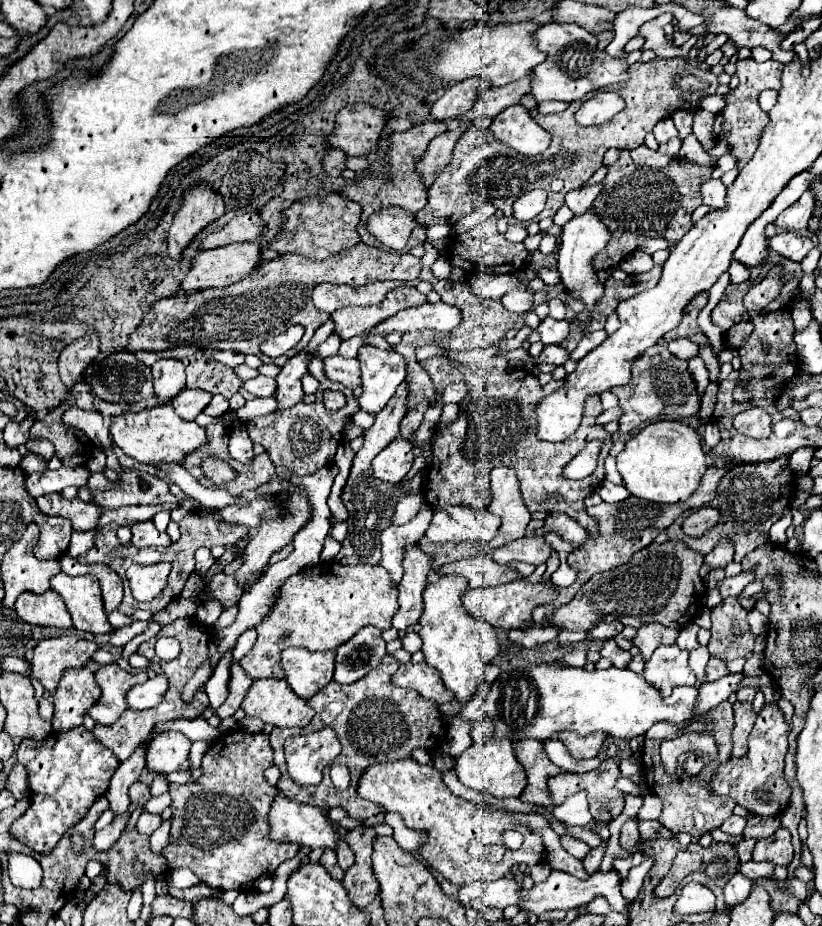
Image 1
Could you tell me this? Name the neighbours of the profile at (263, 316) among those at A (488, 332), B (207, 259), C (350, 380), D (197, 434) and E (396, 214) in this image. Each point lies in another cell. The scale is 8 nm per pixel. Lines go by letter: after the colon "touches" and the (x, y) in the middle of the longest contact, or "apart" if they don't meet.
A: touches (421, 267)
B: touches (222, 287)
C: apart
D: apart
E: touches (392, 250)

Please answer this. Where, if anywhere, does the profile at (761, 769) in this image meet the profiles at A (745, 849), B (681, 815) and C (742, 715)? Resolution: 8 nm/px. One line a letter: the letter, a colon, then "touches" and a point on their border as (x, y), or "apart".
A: apart
B: touches (722, 794)
C: touches (748, 740)

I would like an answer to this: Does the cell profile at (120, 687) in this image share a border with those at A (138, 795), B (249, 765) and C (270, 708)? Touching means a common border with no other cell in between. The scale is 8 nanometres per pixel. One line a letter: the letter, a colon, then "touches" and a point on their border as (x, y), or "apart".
A: apart
B: apart
C: apart

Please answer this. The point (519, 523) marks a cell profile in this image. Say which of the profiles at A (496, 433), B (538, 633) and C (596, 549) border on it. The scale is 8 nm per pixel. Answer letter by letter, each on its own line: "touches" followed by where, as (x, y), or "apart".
A: touches (517, 481)
B: apart
C: apart

